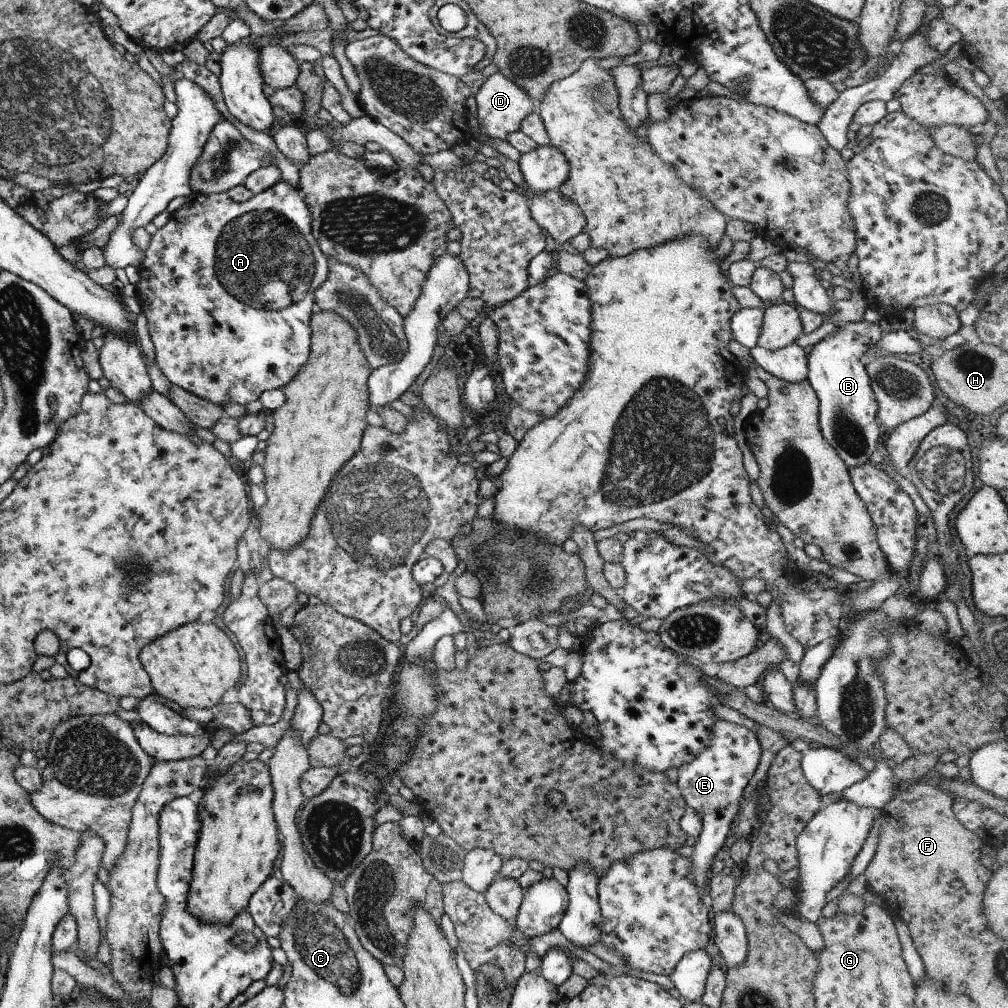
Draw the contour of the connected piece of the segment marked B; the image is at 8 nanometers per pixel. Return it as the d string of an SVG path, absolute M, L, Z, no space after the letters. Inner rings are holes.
M868 317L861 321L849 321L843 328L836 329L832 334L825 336L814 346L808 349L807 354L807 379L819 398L819 427L826 442L836 450L839 457L846 463L849 470L852 467L864 464L869 458L874 457L876 447L883 436L877 420L877 400L871 387L870 377L865 365L860 361L863 354L870 348L876 347L884 333L880 330L877 320Z

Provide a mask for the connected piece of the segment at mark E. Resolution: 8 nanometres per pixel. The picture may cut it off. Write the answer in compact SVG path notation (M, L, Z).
M718 720L713 727L715 736L711 744L702 753L678 769L677 785L688 808L696 811L703 822L703 829L699 840L695 844L694 853L689 856L693 862L693 877L699 886L701 897L704 894L706 876L710 872L710 865L714 856L726 842L730 828L741 809L742 792L748 786L748 780L754 774L760 760L760 741L756 733L748 727L736 723Z

